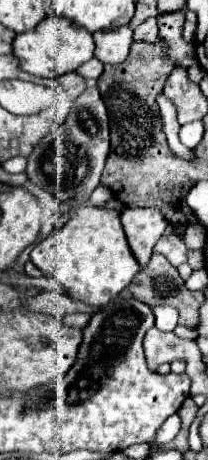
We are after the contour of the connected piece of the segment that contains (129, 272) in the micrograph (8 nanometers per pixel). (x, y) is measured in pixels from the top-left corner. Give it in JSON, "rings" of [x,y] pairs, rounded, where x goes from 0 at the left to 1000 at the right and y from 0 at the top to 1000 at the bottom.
{"rings":[[[466,404],[418,439],[351,452],[351,470],[293,496],[255,500],[149,543],[149,570],[207,591],[207,600],[264,604],[332,648],[447,670],[486,670],[553,652],[678,587],[582,496],[572,461],[505,452],[534,430],[534,413]]]}

